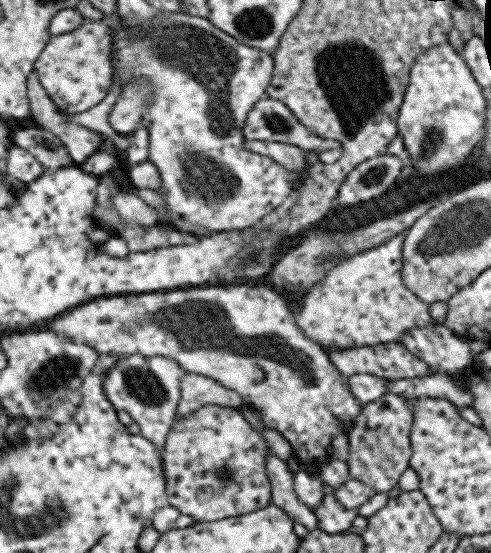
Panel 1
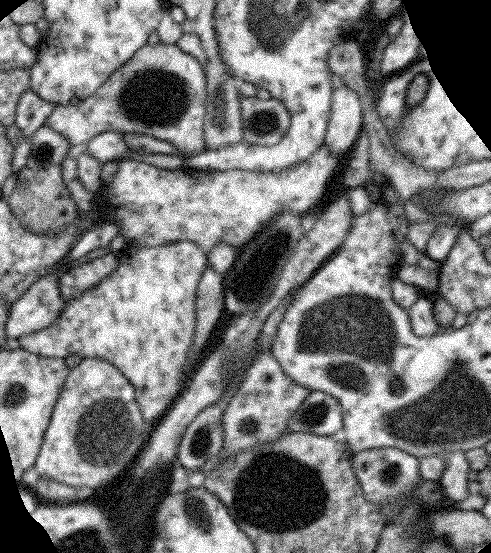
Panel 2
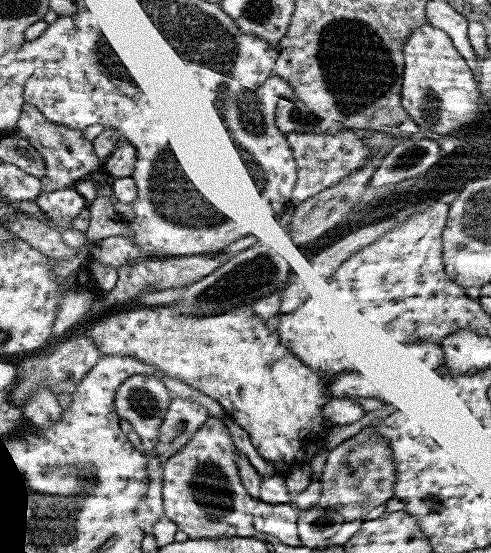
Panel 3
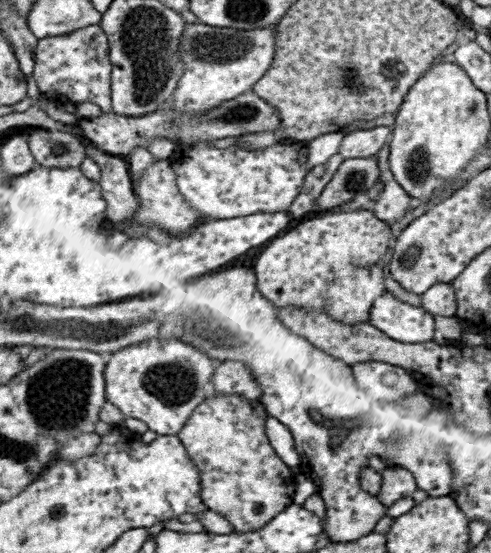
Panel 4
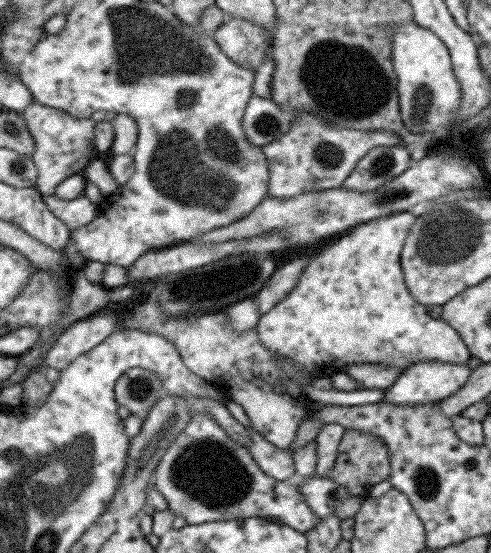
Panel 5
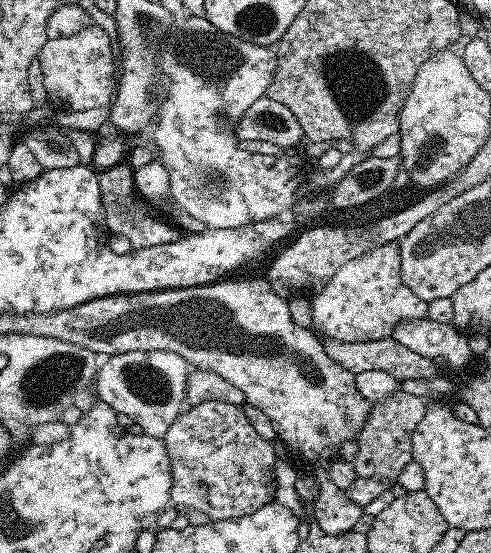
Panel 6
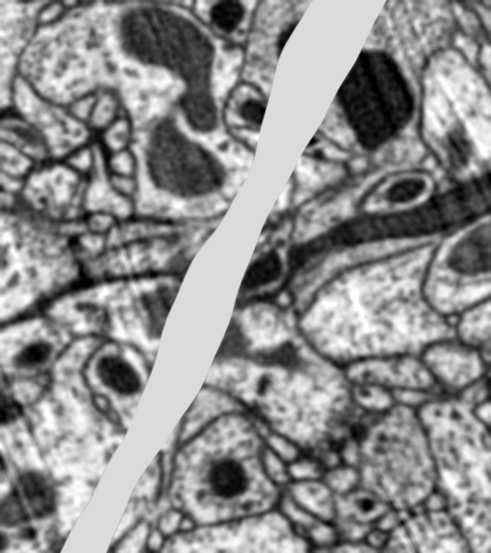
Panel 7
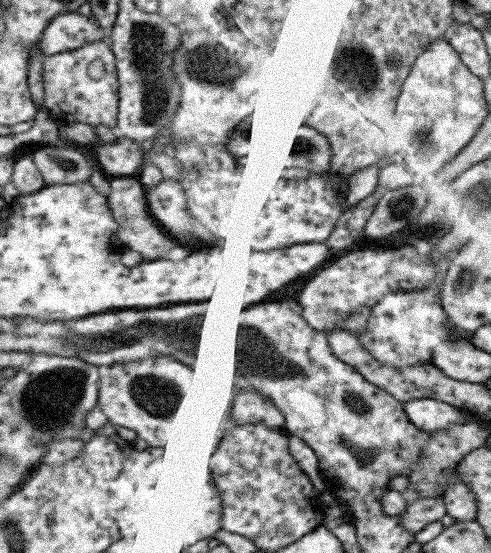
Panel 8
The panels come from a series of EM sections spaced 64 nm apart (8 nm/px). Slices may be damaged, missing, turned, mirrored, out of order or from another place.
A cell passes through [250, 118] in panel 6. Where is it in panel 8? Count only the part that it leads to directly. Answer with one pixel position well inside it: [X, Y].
[303, 148]

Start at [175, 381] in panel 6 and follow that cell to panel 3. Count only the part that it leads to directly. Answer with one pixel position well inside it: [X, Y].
[144, 400]

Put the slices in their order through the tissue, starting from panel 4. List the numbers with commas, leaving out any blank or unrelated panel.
4, 8, 6, 1, 7, 3, 2, 5

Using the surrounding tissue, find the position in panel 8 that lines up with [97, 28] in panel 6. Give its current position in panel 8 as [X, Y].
[95, 40]

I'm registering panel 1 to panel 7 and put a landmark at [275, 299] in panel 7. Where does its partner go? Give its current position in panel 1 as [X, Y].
[260, 291]

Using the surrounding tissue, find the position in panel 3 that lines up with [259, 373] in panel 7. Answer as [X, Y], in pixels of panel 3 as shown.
[242, 378]

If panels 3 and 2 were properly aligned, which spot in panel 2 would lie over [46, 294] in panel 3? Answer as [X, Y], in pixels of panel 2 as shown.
[404, 154]

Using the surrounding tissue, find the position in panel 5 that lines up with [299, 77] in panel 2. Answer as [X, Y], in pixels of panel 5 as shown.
[85, 407]

